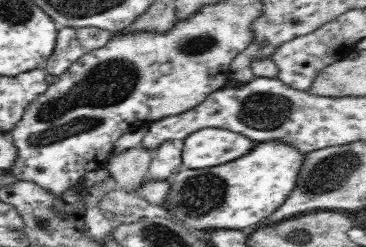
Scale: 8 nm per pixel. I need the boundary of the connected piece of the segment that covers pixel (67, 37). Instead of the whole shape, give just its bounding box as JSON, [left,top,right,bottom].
[46,27,85,75]

